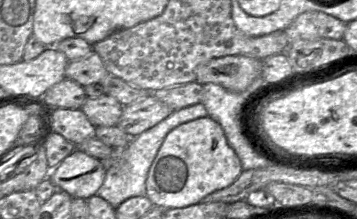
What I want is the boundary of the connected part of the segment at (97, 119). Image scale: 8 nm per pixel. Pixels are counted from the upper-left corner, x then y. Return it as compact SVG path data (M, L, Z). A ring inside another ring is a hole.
M104 95L87 98L81 110L94 127L111 127L118 125L123 107L112 96Z

